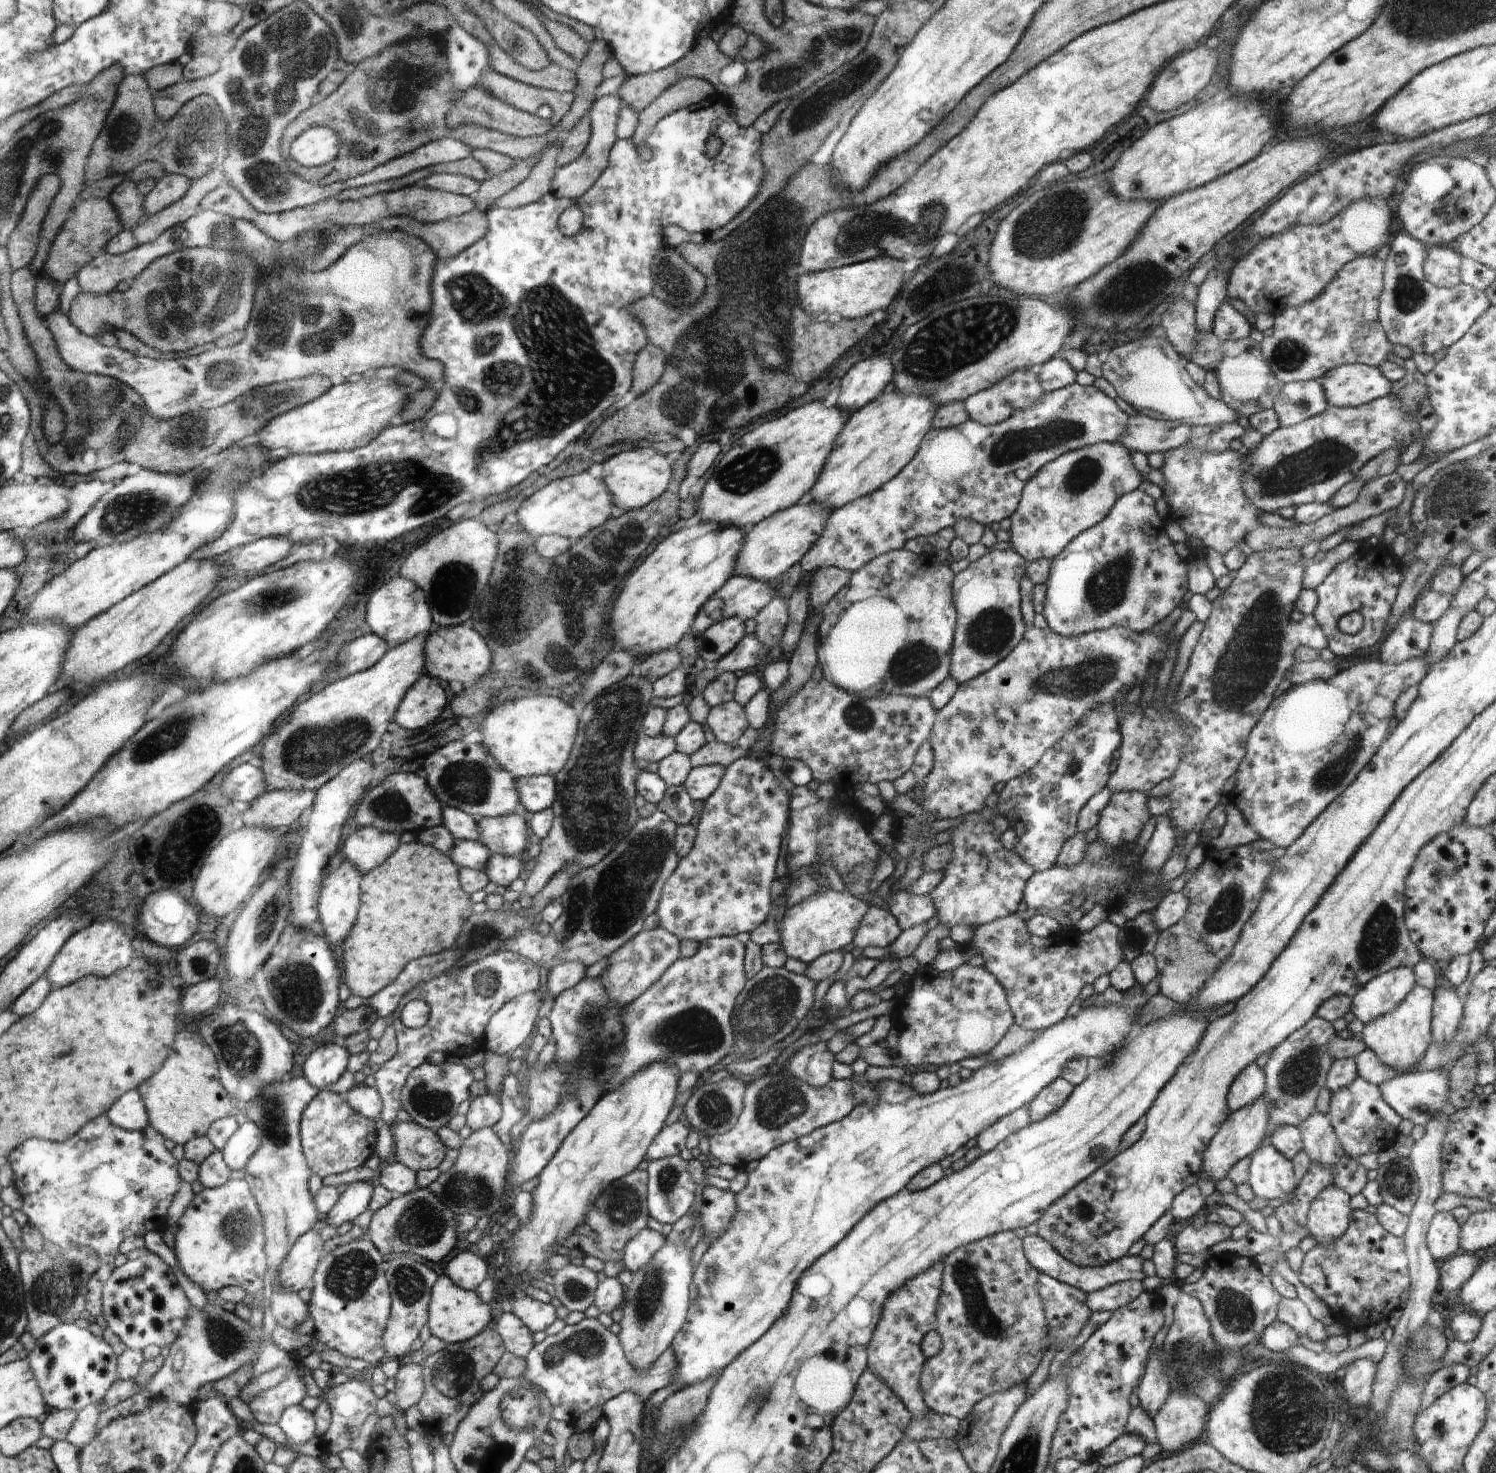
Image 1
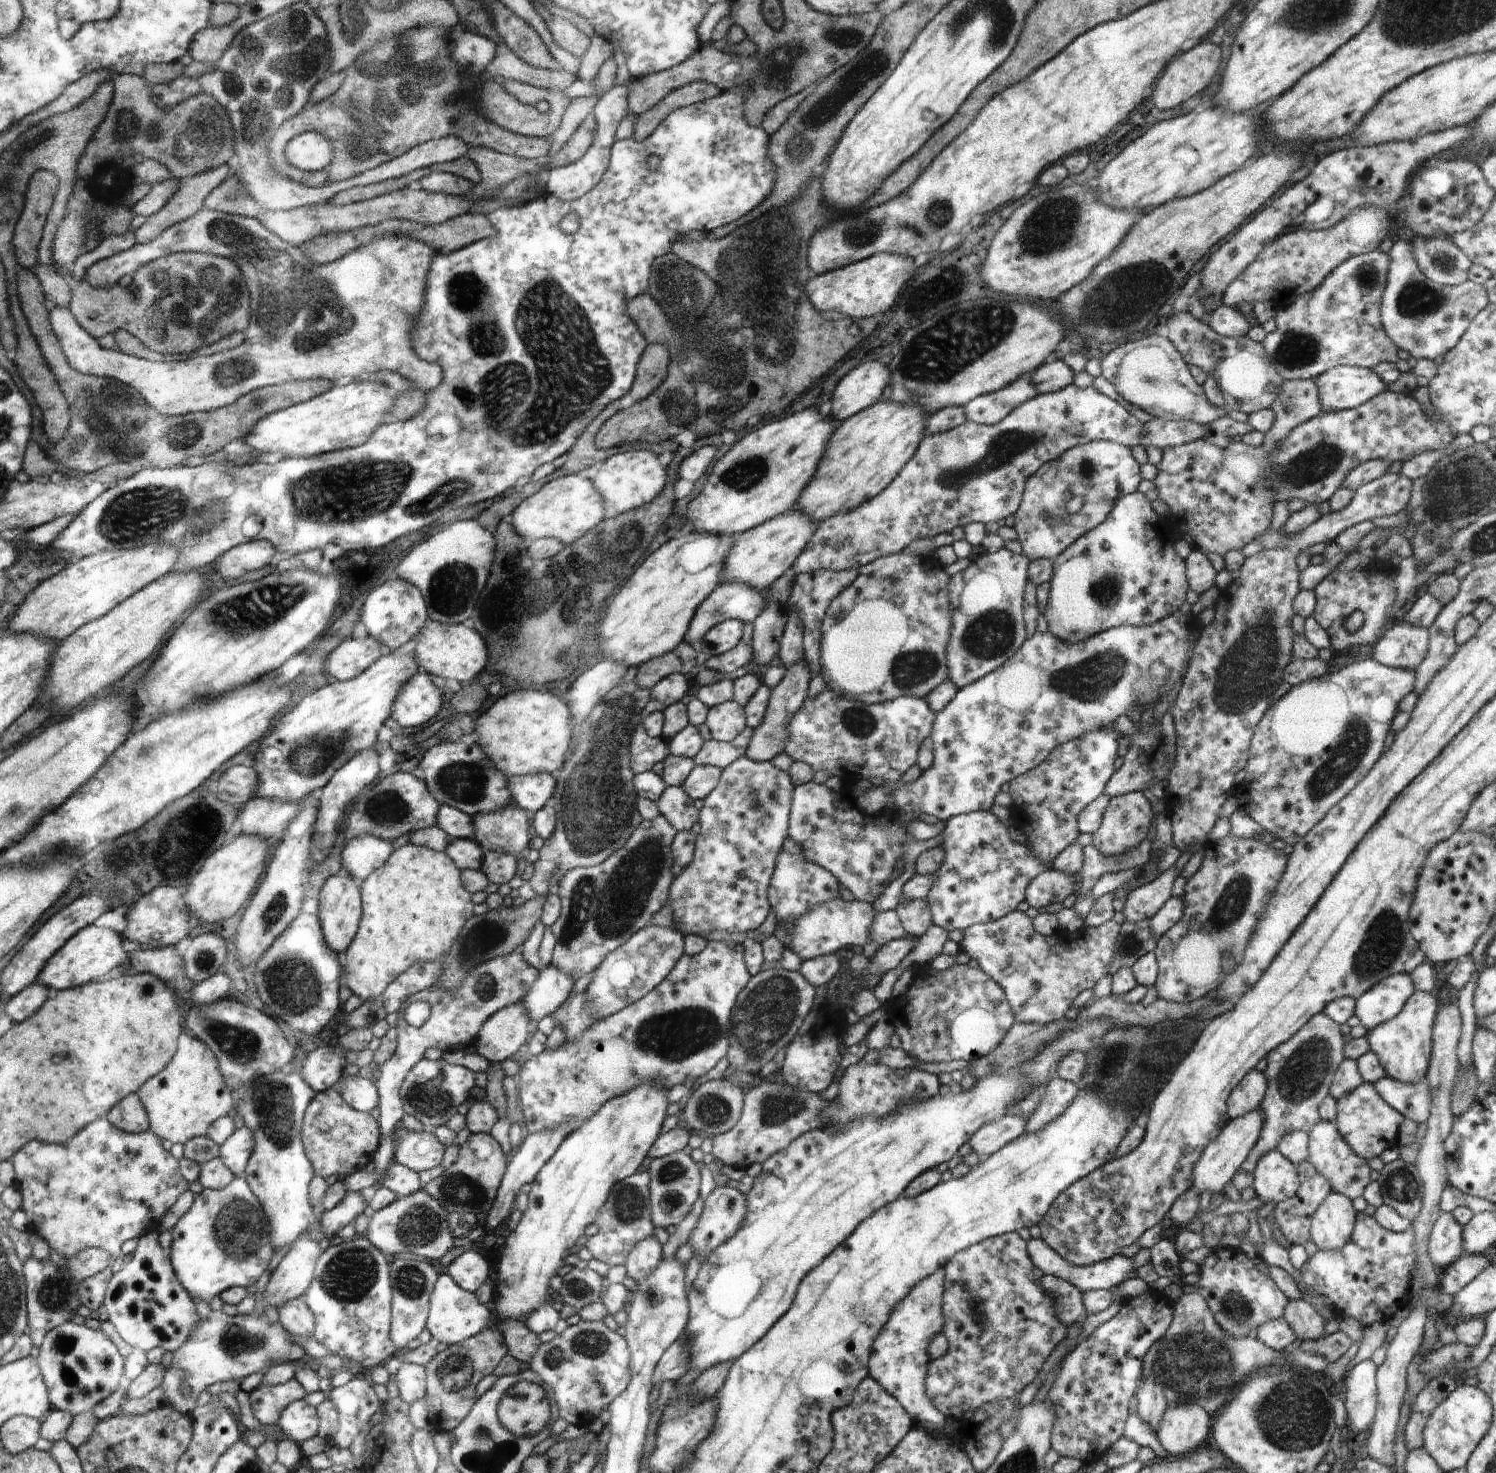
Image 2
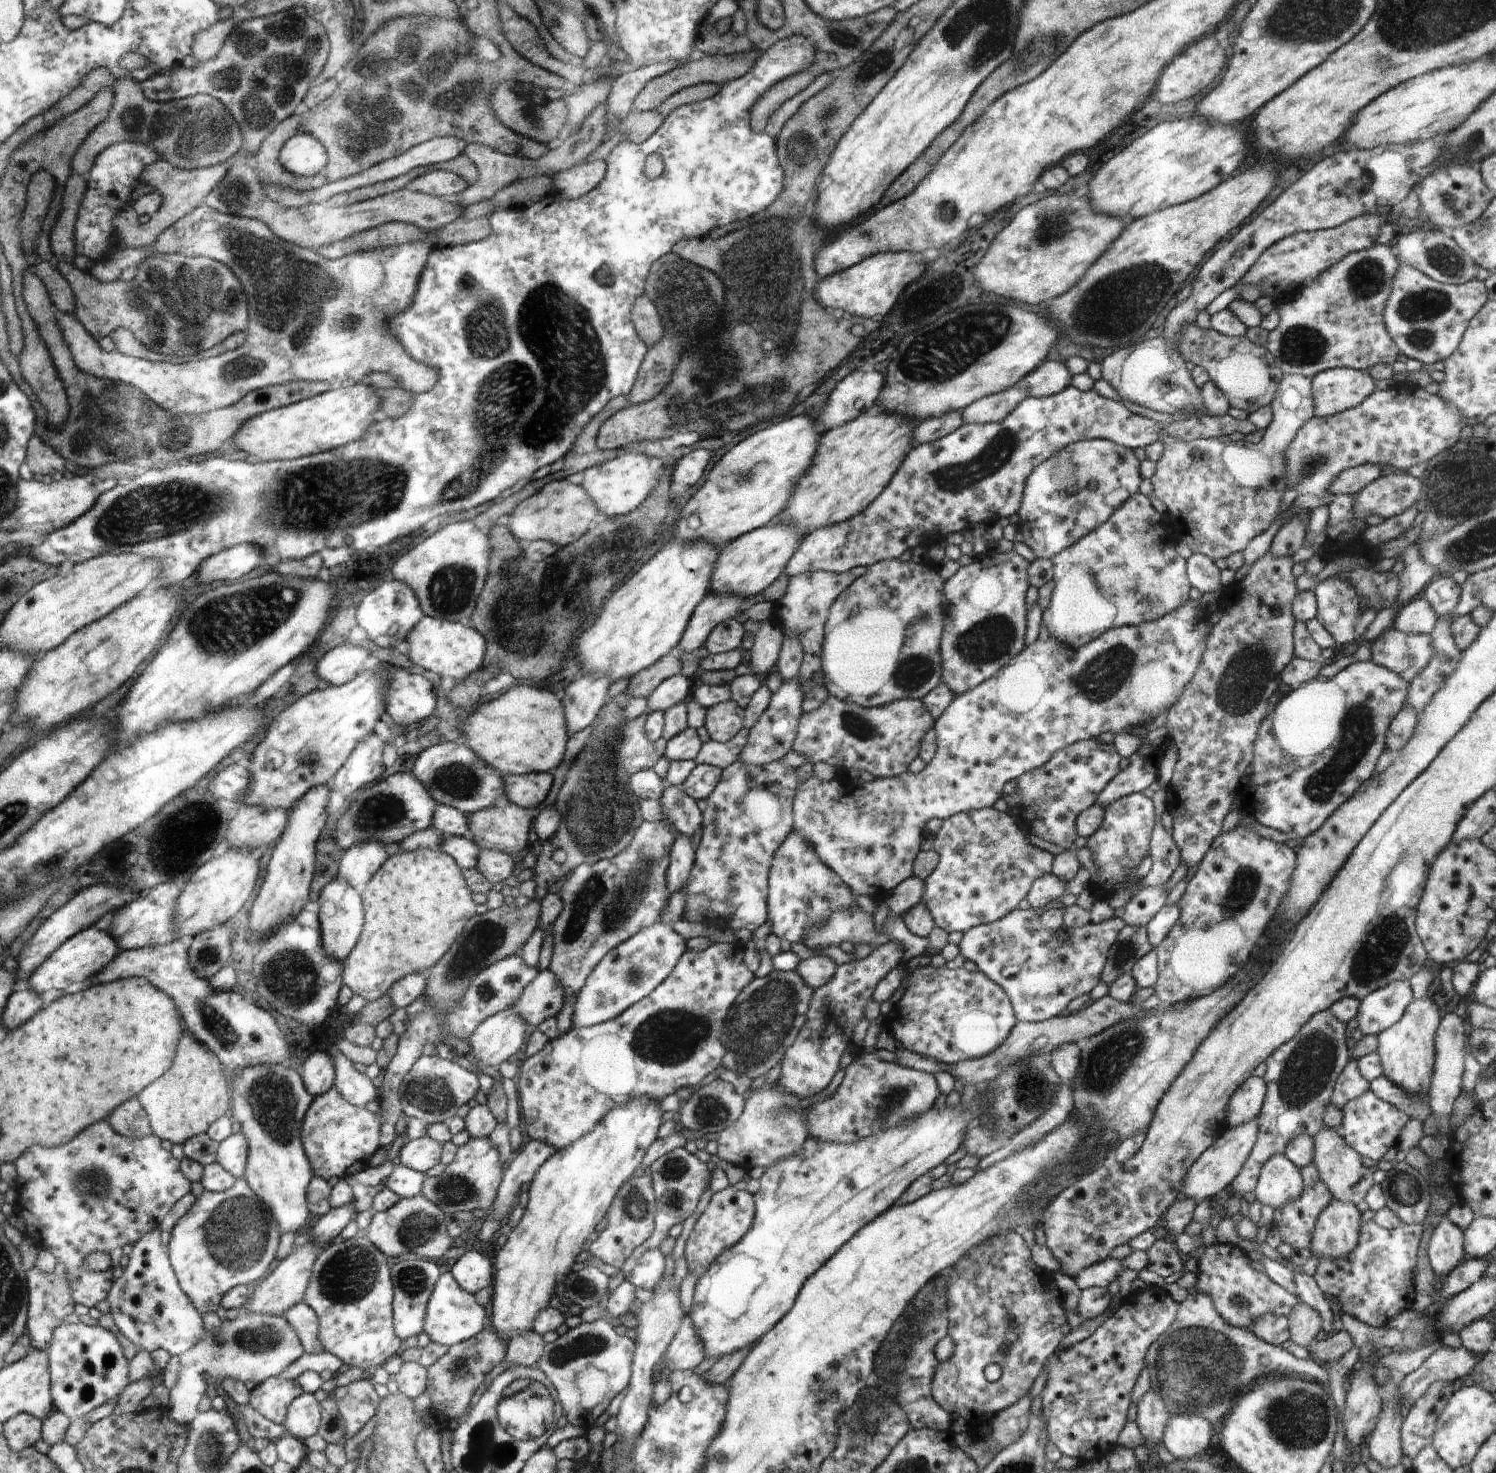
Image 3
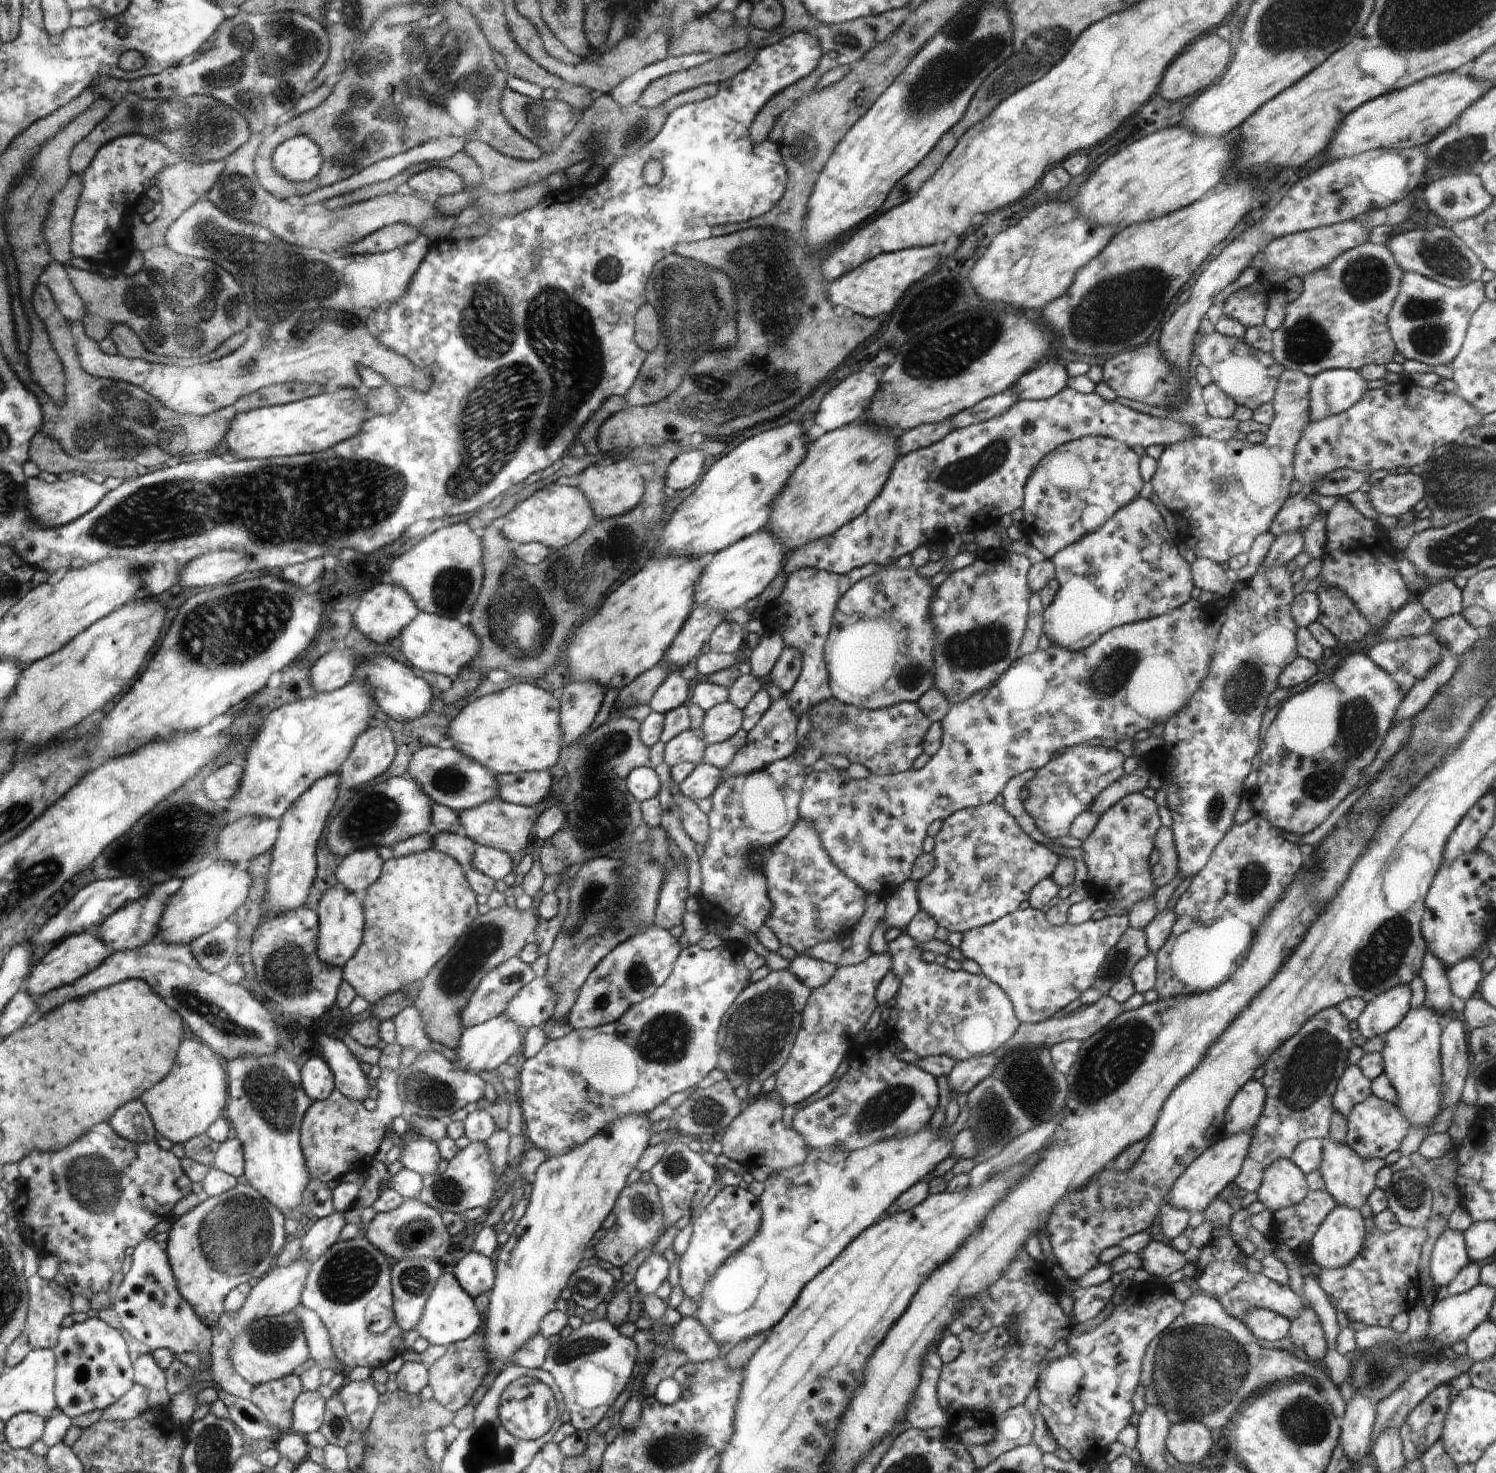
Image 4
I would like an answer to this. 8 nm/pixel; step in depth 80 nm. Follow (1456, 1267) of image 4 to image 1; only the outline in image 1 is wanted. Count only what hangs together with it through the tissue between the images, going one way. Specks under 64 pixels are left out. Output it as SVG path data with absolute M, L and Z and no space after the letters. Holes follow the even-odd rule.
M1437 1212L1431 1220L1426 1242L1430 1254L1438 1263L1461 1252L1459 1245L1461 1225L1451 1212Z

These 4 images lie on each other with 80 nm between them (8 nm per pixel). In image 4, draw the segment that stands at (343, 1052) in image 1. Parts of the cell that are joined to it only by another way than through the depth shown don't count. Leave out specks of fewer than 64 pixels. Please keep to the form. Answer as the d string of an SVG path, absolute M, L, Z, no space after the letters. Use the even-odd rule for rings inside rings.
M322 1057L310 1058L302 1066L302 1086L313 1101L330 1097L338 1087L333 1070Z

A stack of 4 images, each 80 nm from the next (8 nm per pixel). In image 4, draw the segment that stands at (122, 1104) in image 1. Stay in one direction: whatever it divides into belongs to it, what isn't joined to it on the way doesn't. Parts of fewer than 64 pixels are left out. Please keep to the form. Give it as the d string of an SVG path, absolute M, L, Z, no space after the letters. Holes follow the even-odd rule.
M129 1102L122 1105L109 1120L110 1126L123 1139L135 1143L149 1143L158 1139L158 1132L153 1119L146 1110L144 1103Z

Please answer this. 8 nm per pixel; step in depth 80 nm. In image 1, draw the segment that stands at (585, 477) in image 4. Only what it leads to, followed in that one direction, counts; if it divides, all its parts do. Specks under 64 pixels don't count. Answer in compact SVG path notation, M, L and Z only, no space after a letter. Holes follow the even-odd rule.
M633 446L631 450L620 452L603 462L602 480L612 495L614 505L622 510L636 510L658 498L670 484L672 466L666 462L664 454L651 447Z

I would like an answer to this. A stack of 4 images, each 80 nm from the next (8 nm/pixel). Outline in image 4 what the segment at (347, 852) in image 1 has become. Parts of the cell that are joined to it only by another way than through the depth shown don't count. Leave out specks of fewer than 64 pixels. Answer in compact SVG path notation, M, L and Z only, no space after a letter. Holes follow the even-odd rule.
M377 848L358 849L344 857L335 870L337 882L353 893L364 894L369 886L378 882L384 861Z

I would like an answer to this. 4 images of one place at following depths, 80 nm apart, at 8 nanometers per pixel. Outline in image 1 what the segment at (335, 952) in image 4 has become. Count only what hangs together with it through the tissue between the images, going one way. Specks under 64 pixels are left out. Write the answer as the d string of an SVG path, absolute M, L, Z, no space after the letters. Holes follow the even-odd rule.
M350 861L342 862L331 873L328 873L319 886L317 909L319 912L319 926L322 933L332 946L338 946L346 940L348 932L352 932L356 925L360 908L360 888L358 888L358 870Z

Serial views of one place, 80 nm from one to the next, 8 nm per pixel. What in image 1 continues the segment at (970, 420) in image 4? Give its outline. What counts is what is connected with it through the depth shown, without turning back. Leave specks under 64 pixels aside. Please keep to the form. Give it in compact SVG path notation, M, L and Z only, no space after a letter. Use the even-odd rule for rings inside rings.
M1037 368L1014 371L990 388L969 396L963 402L969 419L983 425L995 425L1009 419L1015 410L1024 410L1037 405L1037 400L1044 394L1037 373Z

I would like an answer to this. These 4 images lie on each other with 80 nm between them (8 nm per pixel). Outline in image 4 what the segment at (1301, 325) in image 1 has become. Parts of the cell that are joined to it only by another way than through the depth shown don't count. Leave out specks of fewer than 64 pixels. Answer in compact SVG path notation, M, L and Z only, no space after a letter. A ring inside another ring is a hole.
M1366 242L1360 246L1355 246L1340 256L1337 256L1328 266L1313 270L1311 273L1305 274L1303 280L1302 292L1291 302L1287 304L1287 314L1282 326L1273 331L1273 358L1282 366L1282 368L1297 370L1307 374L1309 377L1316 376L1322 371L1328 369L1355 369L1359 370L1364 365L1386 365L1392 361L1394 354L1397 352L1394 341L1392 340L1387 318L1390 309L1392 308L1394 299L1400 290L1401 278L1403 270L1396 264L1392 253L1386 243L1375 245L1374 243Z

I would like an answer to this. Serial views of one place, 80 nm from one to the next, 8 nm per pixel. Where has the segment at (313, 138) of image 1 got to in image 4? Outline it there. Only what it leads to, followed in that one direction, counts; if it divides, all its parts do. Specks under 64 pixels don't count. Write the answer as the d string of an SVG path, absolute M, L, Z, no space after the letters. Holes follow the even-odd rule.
M308 136L290 138L274 152L274 170L290 182L304 182L318 174L322 164L318 146Z

